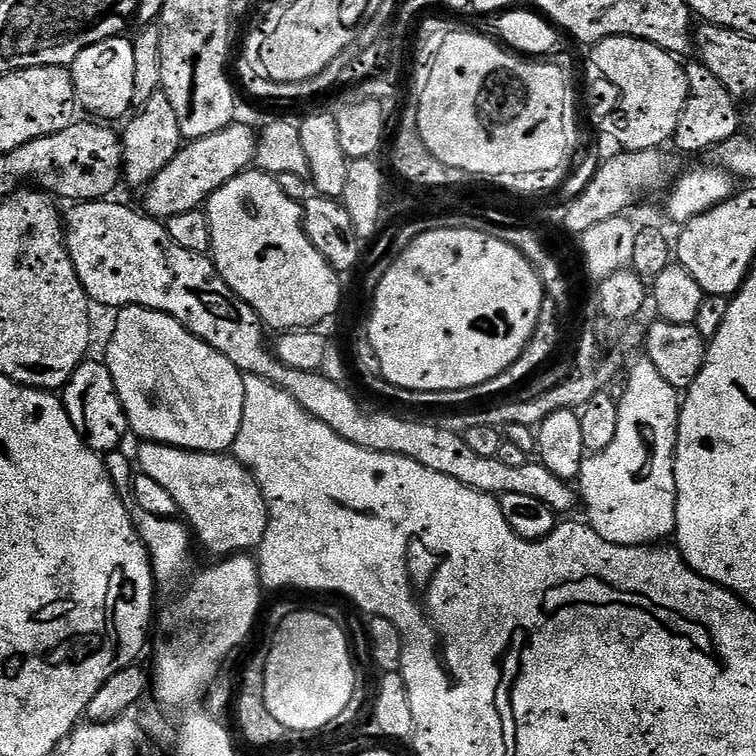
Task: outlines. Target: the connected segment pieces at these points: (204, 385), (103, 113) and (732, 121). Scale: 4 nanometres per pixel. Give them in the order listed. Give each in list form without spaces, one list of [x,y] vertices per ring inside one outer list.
[[[122,308],[115,313],[116,325],[112,328],[112,341],[108,344],[108,357],[106,363],[110,374],[114,378],[114,386],[118,390],[118,398],[124,407],[124,413],[128,419],[129,429],[137,432],[144,442],[155,442],[157,444],[173,444],[176,448],[188,448],[191,452],[218,452],[227,453],[232,443],[238,438],[238,430],[242,426],[242,406],[244,405],[244,373],[239,372],[218,350],[214,350],[205,340],[199,340],[197,336],[182,327],[173,316],[164,312],[155,312],[149,308]]]
[[[112,37],[87,47],[70,66],[79,107],[104,122],[116,122],[133,109],[134,48],[129,37]]]
[[[693,62],[691,65],[689,63],[686,71],[688,74],[688,101],[678,118],[674,137],[674,145],[676,144],[677,148],[675,151],[680,154],[685,154],[684,152],[711,153],[717,146],[732,140],[741,131],[741,105],[730,94],[730,90],[726,90],[726,86],[722,86],[722,82],[718,82],[718,78],[714,78],[714,74],[710,74],[710,70],[706,70],[704,64]]]

